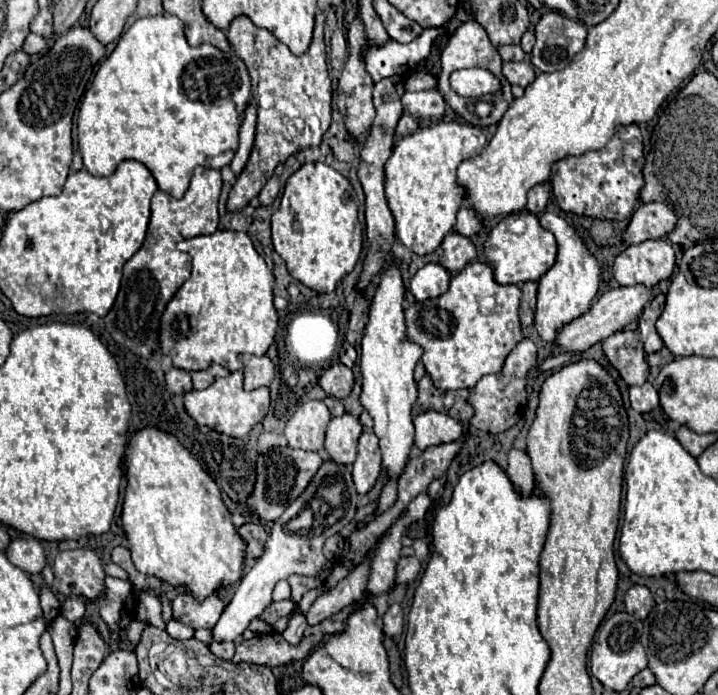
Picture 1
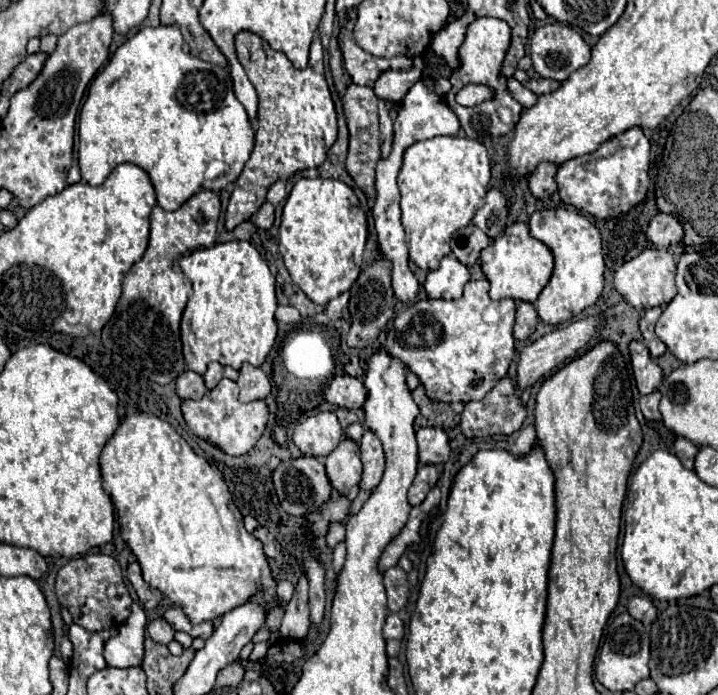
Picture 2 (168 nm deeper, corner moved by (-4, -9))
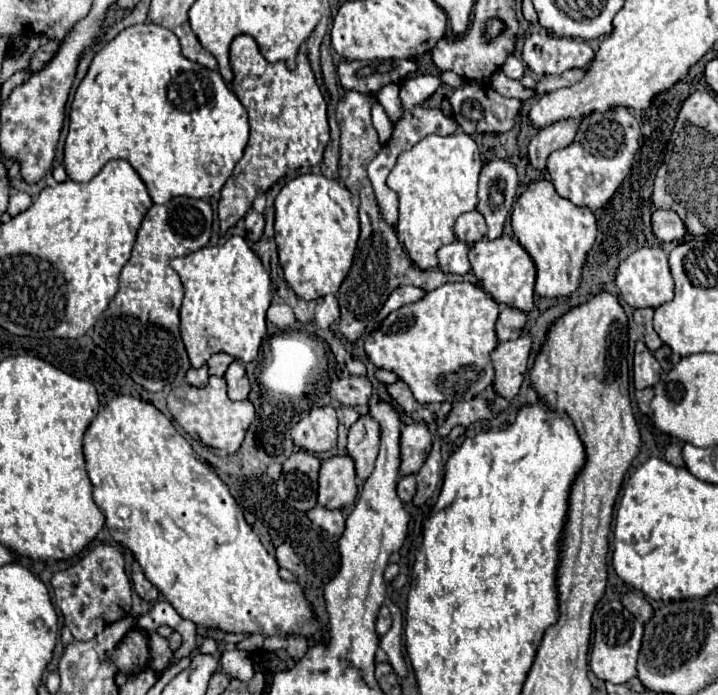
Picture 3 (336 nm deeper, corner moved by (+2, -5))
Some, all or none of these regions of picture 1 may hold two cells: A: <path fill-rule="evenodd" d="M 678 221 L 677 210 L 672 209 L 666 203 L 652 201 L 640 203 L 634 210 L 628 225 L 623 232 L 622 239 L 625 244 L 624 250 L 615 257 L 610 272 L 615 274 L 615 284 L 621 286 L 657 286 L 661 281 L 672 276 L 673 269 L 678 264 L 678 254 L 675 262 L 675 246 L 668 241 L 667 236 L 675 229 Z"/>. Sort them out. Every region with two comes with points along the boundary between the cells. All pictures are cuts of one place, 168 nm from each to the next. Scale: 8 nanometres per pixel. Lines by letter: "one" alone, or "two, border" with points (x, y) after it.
A: two, border (666, 239), (650, 238), (625, 246)

